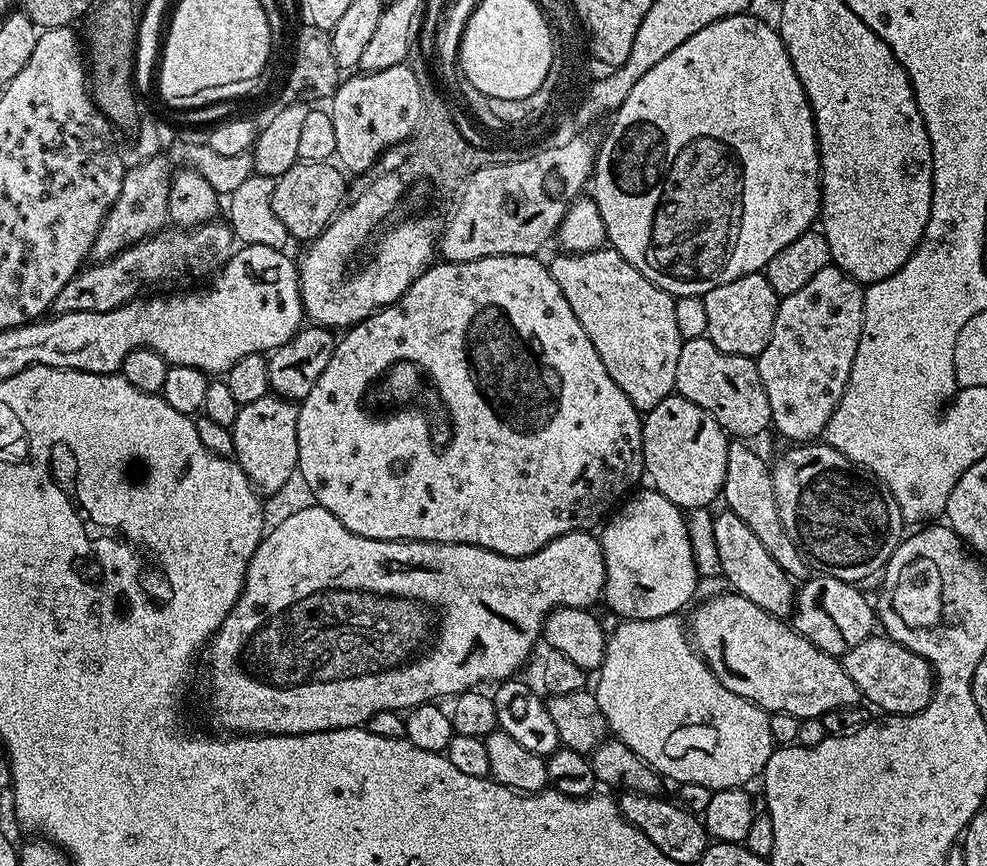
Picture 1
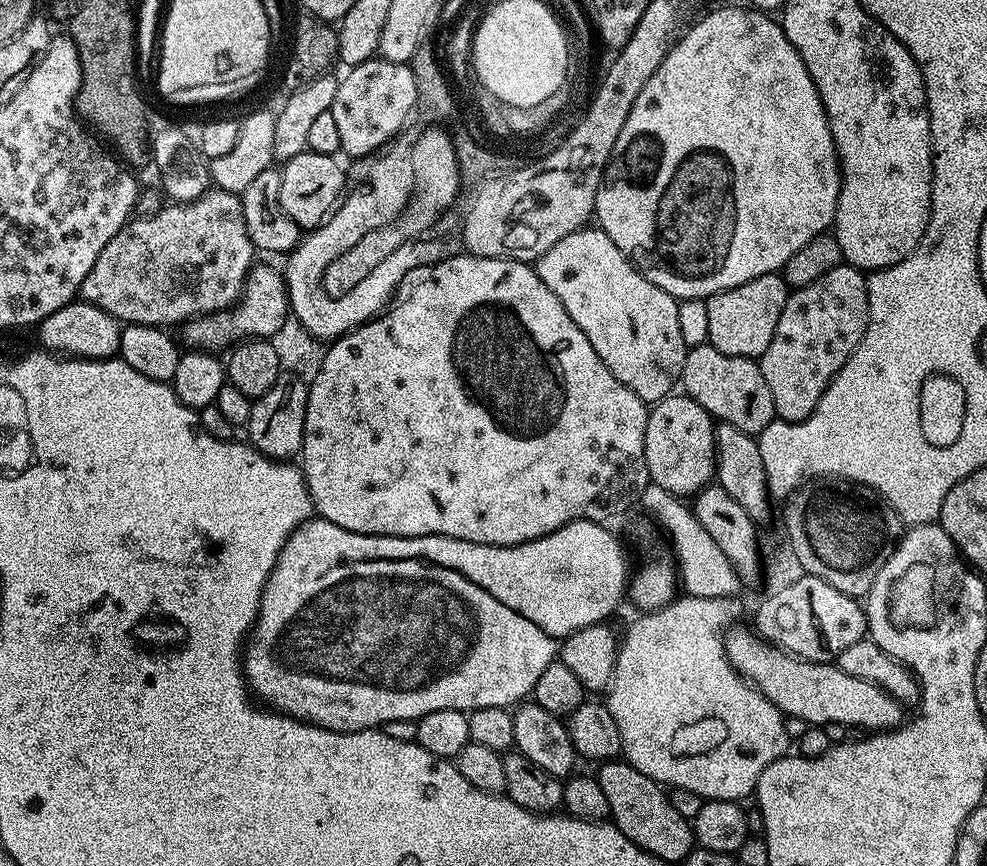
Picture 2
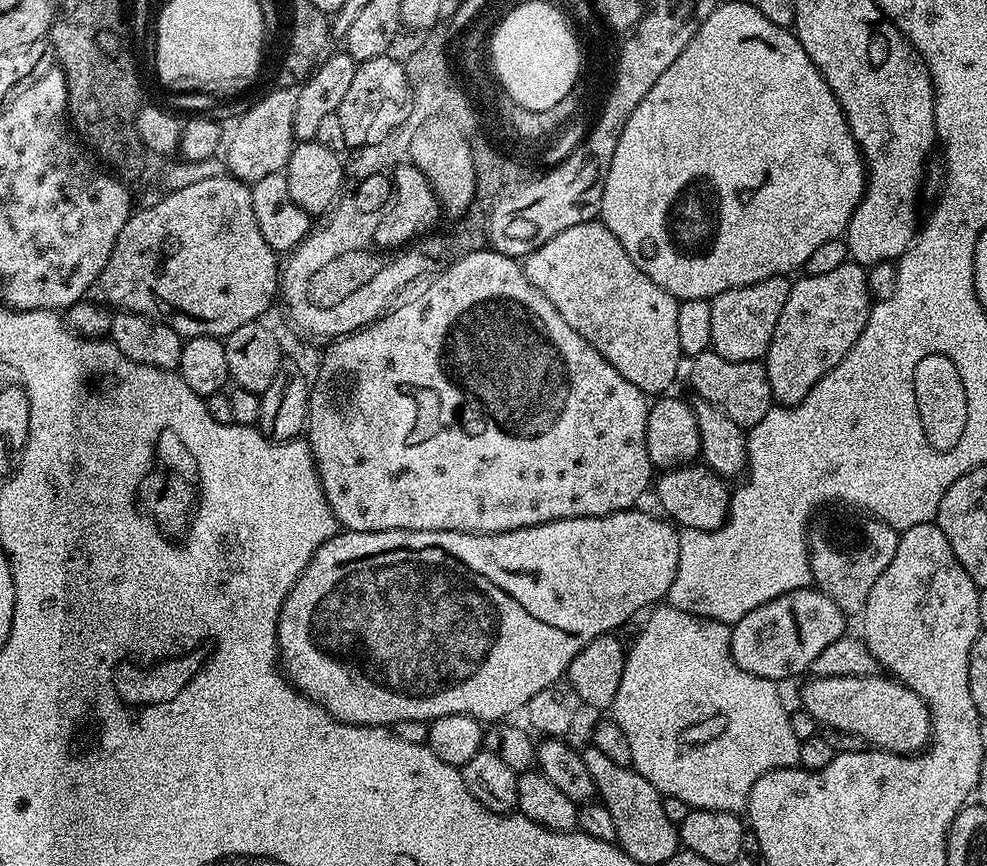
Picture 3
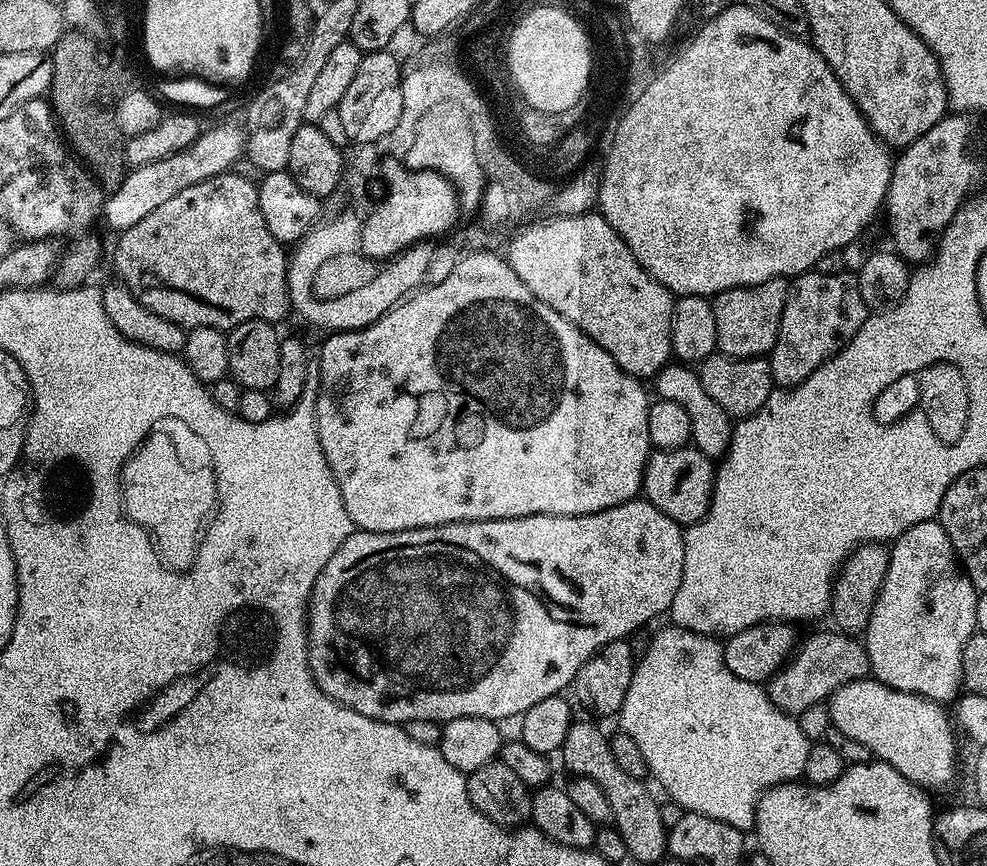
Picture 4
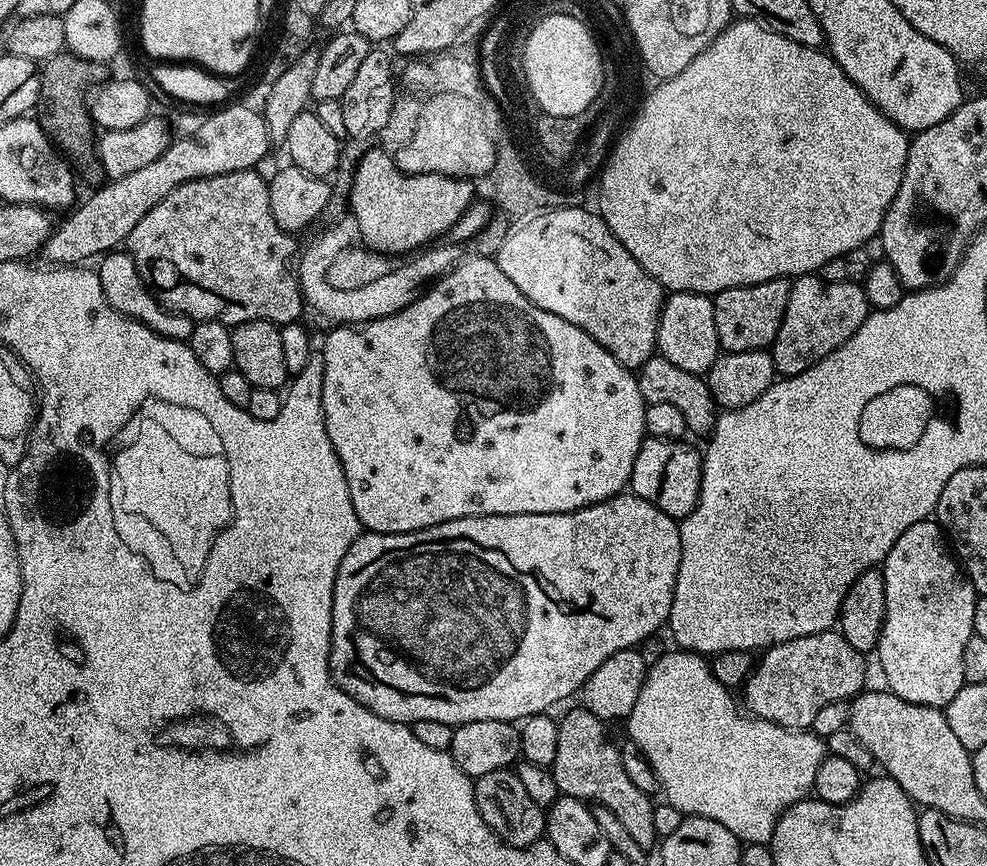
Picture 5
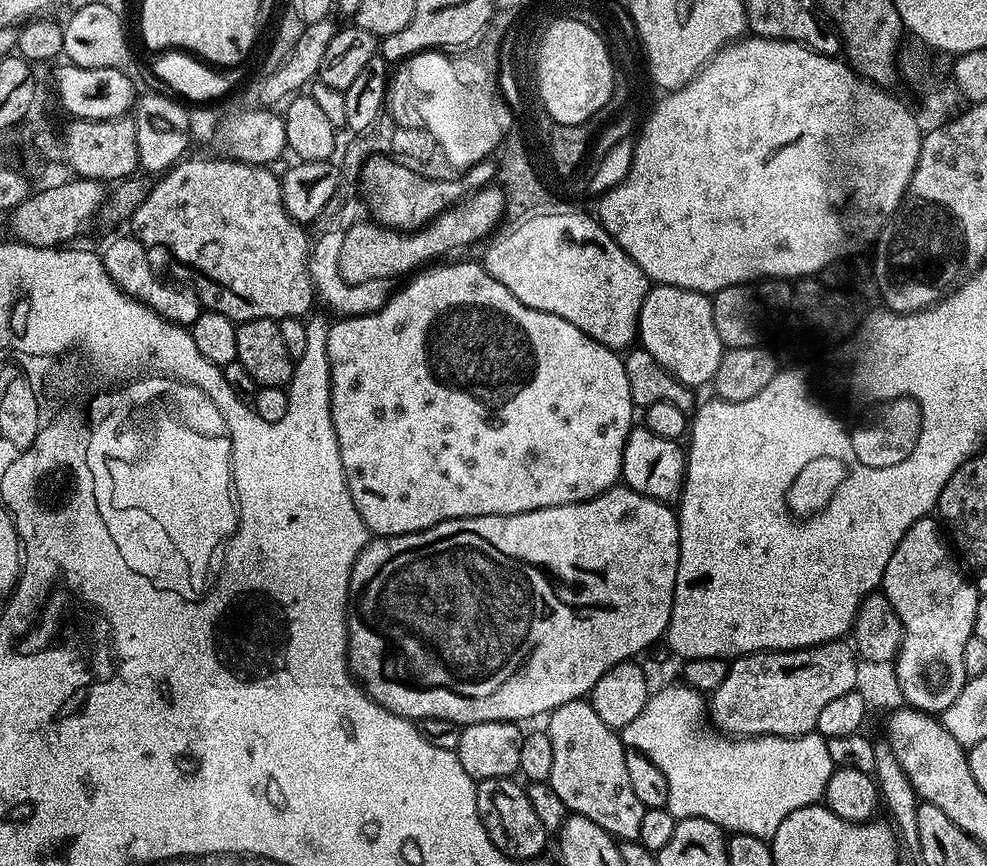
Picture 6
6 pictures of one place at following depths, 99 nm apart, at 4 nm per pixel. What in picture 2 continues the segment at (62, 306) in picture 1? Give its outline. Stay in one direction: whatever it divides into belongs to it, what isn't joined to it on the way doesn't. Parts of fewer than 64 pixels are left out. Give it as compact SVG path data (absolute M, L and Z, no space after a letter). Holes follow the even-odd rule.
M212 186L196 200L185 204L172 202L154 213L129 219L122 230L106 242L102 254L98 254L98 262L90 266L90 274L86 274L78 296L83 303L98 306L125 325L180 326L197 316L231 309L244 291L244 281L254 267L252 256L254 249L250 234L246 232L239 195Z

